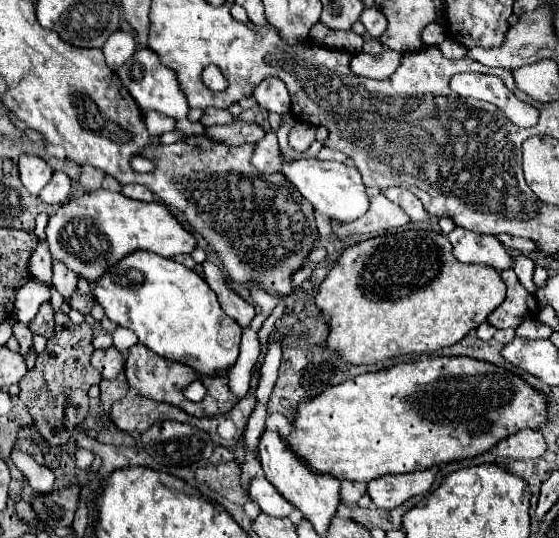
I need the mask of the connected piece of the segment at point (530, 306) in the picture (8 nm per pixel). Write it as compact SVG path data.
M504 269L500 271L502 281L506 283L506 299L504 303L494 309L488 317L488 323L494 325L496 329L516 329L524 319L530 319L538 315L538 301L532 293L524 291L524 287L520 287L520 281L516 279L516 273L512 269Z

